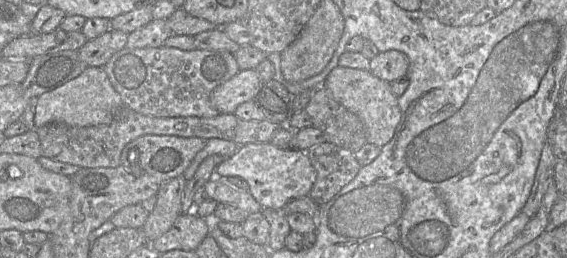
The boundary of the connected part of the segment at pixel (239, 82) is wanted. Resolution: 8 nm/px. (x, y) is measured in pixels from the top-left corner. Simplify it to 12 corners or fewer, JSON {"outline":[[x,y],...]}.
{"outline":[[255,69],[240,70],[213,90],[220,114],[234,113],[254,98]]}

